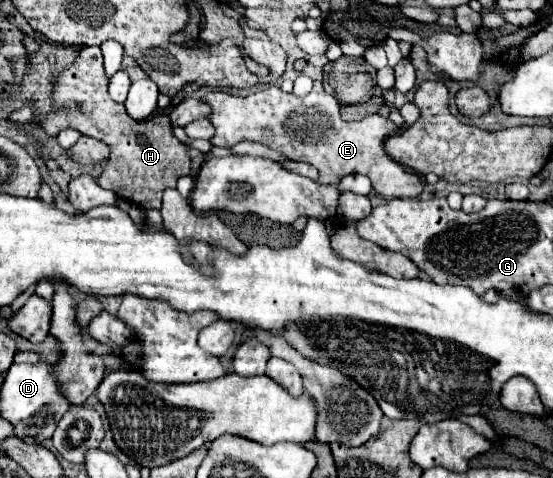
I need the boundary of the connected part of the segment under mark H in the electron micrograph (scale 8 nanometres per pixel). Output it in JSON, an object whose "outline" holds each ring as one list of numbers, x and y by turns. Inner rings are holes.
{"outline":[[85,46,85,48,81,48,79,58,73,64,69,64,67,68,63,68,59,72,59,76,55,78,53,92,51,92,53,108,51,108,51,112,47,112,43,116,37,116,35,118,35,126,45,130,45,134,51,136,51,138,55,138,65,128,73,128,73,130,79,130,81,134,87,134,87,136,97,138,97,140,103,140,111,148,111,156,109,156,109,162,107,162,103,170,103,174,97,180,99,186,109,188,117,196,121,196,121,198,125,198,129,202,135,202,135,204,139,204,143,208,161,208,161,194,163,194,163,190,165,188,175,188,177,180,181,176,189,174,187,146,181,144,173,136,171,122,169,122,169,118,165,114,155,114,155,116,151,116,147,120,131,118,123,104,117,104,117,102,113,102,109,98,107,84,109,84,109,78,107,78,105,68,103,68,101,48,99,46]]}

